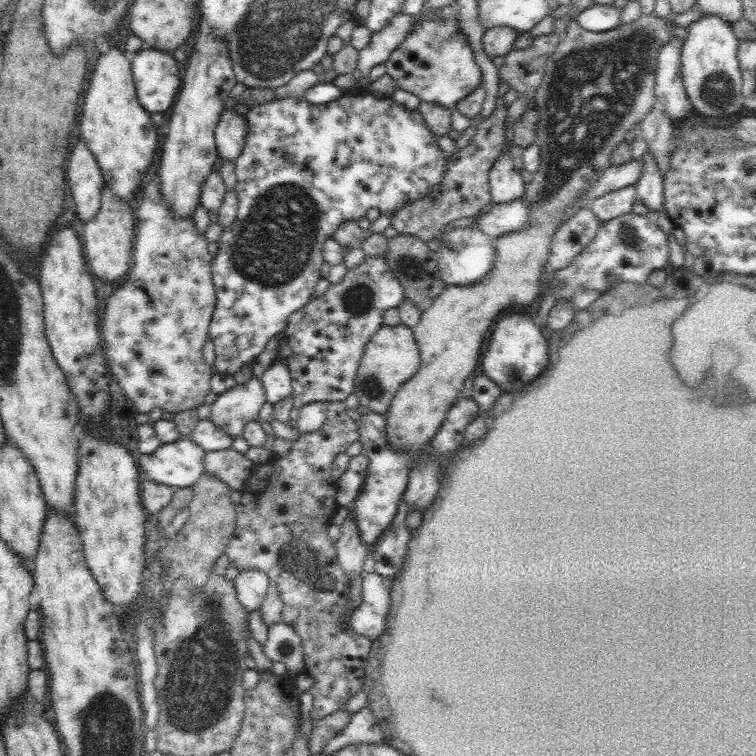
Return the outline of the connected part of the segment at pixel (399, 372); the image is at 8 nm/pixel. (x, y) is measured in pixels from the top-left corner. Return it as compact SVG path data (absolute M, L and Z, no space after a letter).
M402 323L396 326L383 324L364 347L364 355L354 379L353 393L358 397L359 404L367 406L372 412L384 415L388 412L396 391L416 375L420 364L420 352L413 330Z

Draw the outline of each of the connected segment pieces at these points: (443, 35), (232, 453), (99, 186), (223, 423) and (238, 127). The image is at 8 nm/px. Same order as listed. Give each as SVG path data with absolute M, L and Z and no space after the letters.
M453 4L445 8L436 7L422 15L398 48L390 53L385 69L396 79L397 86L420 97L420 100L452 109L458 101L482 85L480 65L474 59L470 41L459 28Z
M232 446L223 451L207 451L204 466L206 474L220 477L230 489L242 491L257 464Z
M78 137L78 142L69 153L65 176L66 184L75 201L78 217L86 222L96 216L101 207L104 177L98 161L92 155L86 141Z
M253 376L244 384L219 394L211 404L212 415L209 419L228 436L235 438L243 433L250 421L259 418L260 409L266 401L262 380Z
M225 108L215 130L215 143L220 156L235 161L244 150L248 134L248 119L240 115L236 108Z

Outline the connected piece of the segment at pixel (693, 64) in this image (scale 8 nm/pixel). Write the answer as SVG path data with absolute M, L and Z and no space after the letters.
M714 13L703 15L685 29L680 54L683 85L688 99L692 101L693 110L705 117L730 116L734 112L740 112L745 106L742 94L743 78L736 56L738 46L740 41L734 34L732 23Z

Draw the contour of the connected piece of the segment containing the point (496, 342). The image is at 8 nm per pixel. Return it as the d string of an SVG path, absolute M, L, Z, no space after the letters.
M514 311L504 313L504 317L493 327L490 344L482 358L484 374L502 388L505 394L523 390L526 384L540 376L550 365L548 348L547 330L536 324L530 316Z

